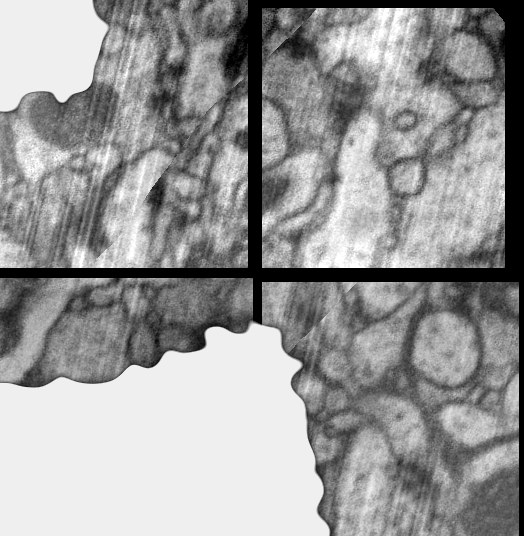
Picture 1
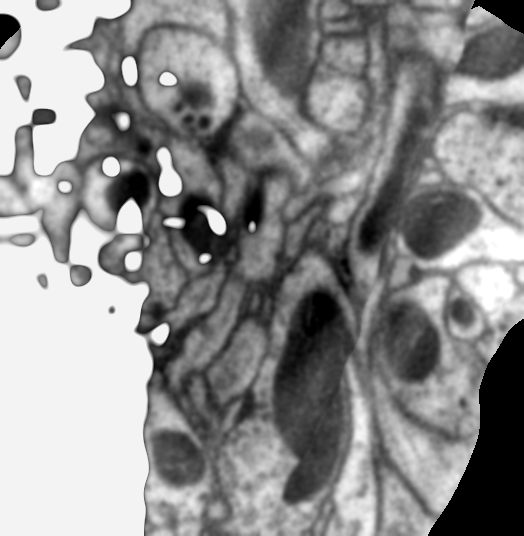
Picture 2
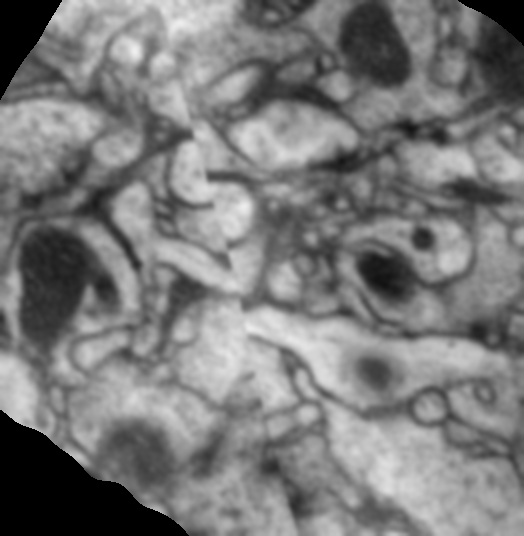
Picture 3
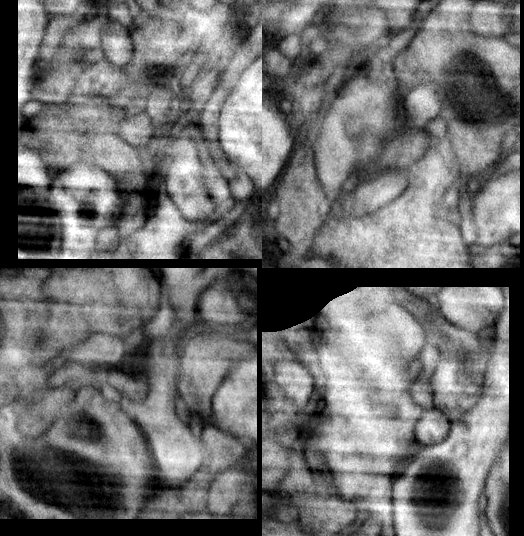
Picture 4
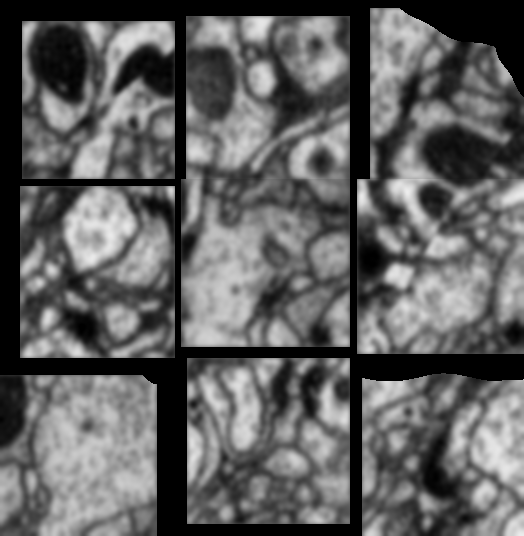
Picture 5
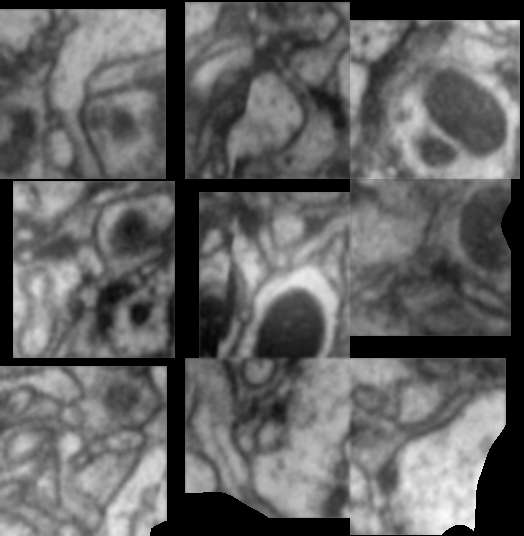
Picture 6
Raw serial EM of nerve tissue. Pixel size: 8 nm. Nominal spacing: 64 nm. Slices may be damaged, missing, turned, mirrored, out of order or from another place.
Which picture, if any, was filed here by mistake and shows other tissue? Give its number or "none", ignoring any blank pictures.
2

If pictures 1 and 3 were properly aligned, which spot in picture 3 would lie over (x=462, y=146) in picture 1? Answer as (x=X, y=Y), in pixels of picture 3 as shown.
(x=472, y=453)

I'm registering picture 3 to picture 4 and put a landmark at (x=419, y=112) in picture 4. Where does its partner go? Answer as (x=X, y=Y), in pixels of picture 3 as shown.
(x=333, y=84)

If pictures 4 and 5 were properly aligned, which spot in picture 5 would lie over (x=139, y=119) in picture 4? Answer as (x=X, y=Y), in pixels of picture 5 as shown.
(x=282, y=470)

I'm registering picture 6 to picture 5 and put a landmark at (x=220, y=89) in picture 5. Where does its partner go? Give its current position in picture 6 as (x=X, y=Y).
(x=22, y=148)

